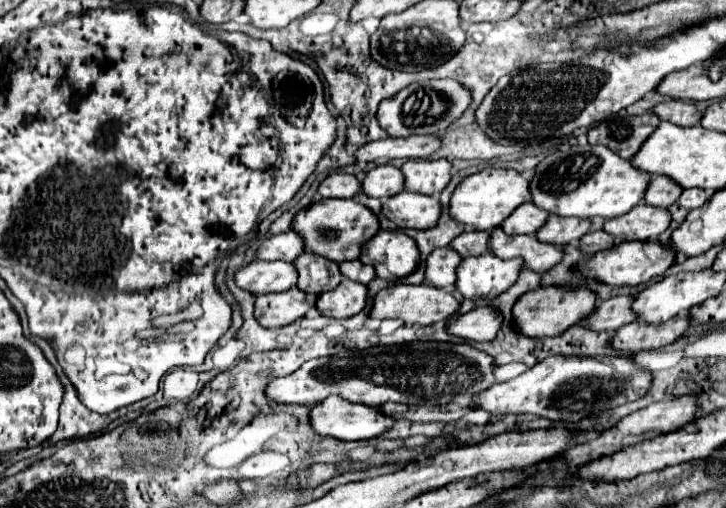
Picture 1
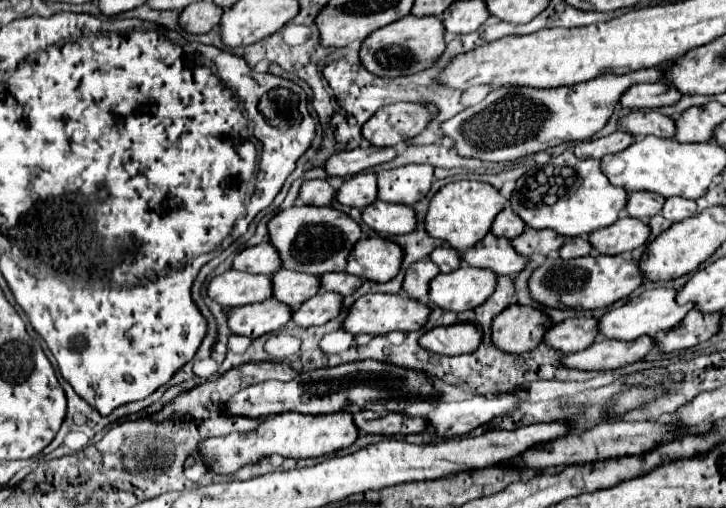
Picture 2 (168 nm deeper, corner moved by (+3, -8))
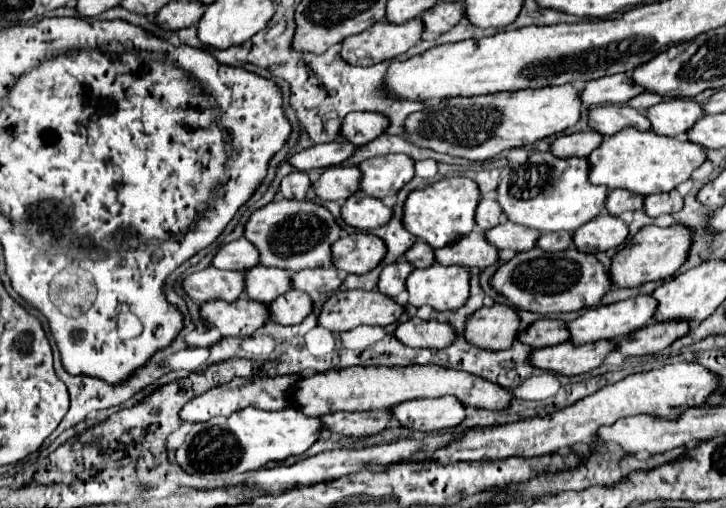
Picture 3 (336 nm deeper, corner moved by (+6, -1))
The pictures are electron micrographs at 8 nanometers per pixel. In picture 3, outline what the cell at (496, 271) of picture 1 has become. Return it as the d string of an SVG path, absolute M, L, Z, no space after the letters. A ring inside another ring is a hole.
M430 266L426 270L414 270L412 276L408 276L408 304L420 308L424 304L432 306L434 310L456 310L466 304L470 298L470 272L464 266Z

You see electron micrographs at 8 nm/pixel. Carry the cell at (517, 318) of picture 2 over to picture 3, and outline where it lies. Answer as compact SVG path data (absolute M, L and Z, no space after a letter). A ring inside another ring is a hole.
M494 304L480 308L466 322L466 336L472 344L488 350L512 346L520 332L520 318L512 306Z

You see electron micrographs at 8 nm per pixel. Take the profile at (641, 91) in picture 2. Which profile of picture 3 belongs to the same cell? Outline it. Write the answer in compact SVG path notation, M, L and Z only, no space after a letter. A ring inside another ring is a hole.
M612 74L600 80L592 80L582 90L584 106L600 106L600 104L624 104L638 94L646 92L646 88L638 86L630 74Z

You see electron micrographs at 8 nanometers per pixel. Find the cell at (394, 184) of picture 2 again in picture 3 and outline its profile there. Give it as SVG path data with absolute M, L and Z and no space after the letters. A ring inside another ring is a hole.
M386 154L364 160L360 170L364 174L360 190L372 198L396 196L414 178L414 158L408 154Z

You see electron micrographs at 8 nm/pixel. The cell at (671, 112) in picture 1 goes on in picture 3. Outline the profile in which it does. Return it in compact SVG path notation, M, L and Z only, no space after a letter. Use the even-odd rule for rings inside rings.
M620 104L598 106L590 112L590 128L604 136L612 136L626 126L632 126L636 130L650 130L650 120L644 110Z

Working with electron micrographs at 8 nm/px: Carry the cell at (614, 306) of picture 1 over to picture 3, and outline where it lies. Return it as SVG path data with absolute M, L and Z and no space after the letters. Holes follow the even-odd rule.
M540 318L526 330L518 334L518 340L526 342L528 346L534 348L546 348L546 346L556 346L562 342L570 340L568 324L564 320L552 320L552 318Z

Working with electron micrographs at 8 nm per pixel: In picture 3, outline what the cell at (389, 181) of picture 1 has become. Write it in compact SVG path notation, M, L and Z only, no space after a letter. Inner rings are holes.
M356 166L328 168L314 182L314 190L322 200L346 202L352 194L360 190L360 180L362 180L362 172Z

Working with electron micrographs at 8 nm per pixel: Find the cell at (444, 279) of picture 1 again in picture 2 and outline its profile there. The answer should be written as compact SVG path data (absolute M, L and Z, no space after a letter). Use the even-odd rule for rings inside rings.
M427 259L427 261L417 261L415 265L411 265L411 269L407 269L405 279L403 279L403 291L409 299L427 301L427 293L429 293L429 281L431 277L435 277L439 273L439 269Z

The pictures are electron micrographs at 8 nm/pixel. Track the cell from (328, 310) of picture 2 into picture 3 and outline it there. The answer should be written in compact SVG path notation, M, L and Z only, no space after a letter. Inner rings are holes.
M290 290L270 304L270 320L290 326L300 324L312 312L312 298L302 290Z

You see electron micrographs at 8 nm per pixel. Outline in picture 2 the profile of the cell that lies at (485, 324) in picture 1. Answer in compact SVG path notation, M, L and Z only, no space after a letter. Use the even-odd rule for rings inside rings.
M453 323L447 327L433 327L419 337L419 345L439 355L463 355L475 351L481 343L481 331L471 323Z

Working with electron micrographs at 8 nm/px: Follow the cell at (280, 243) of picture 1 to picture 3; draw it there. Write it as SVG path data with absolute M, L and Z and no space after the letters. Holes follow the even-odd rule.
M238 238L238 240L222 246L218 250L218 254L214 256L212 264L216 268L224 268L224 270L246 272L246 270L254 268L256 262L260 264L260 254L258 254L256 246L252 246L252 242L248 242L246 238Z

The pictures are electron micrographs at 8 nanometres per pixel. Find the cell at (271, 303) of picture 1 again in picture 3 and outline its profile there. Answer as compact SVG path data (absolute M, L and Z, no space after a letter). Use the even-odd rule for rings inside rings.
M238 298L234 302L212 300L200 308L202 318L210 328L216 328L222 336L252 336L266 320L270 320L270 308L264 302L250 298Z

